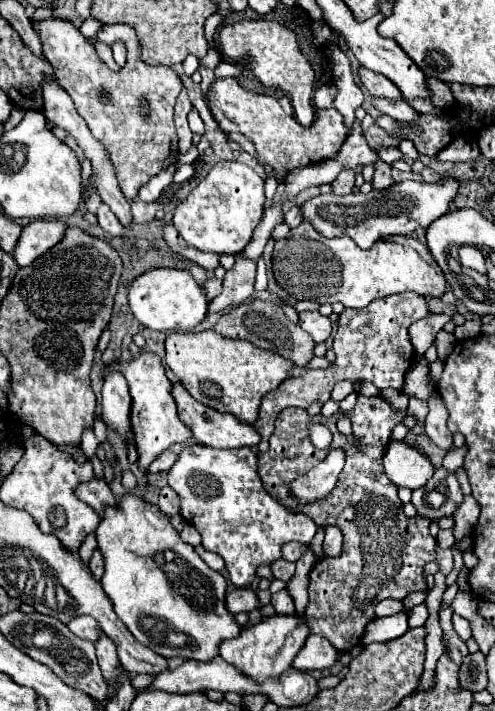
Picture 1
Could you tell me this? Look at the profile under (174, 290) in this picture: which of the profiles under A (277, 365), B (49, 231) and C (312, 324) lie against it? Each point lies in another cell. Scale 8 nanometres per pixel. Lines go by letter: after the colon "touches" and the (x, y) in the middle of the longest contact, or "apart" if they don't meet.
A: touches (179, 330)
B: apart
C: apart

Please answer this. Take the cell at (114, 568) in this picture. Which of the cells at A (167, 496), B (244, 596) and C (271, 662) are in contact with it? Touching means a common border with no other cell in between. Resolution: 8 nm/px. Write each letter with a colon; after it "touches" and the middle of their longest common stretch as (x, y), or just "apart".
A: touches (162, 511)
B: touches (226, 604)
C: touches (227, 639)

